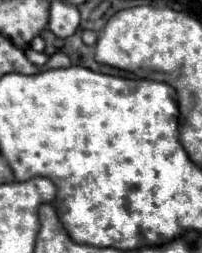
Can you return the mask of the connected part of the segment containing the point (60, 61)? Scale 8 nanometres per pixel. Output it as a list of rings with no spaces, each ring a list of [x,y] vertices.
[[[57,51],[57,53],[53,53],[53,55],[49,57],[49,61],[43,65],[41,71],[45,71],[45,69],[55,69],[55,67],[69,67],[69,65],[71,65],[71,59],[69,59],[65,53]]]

